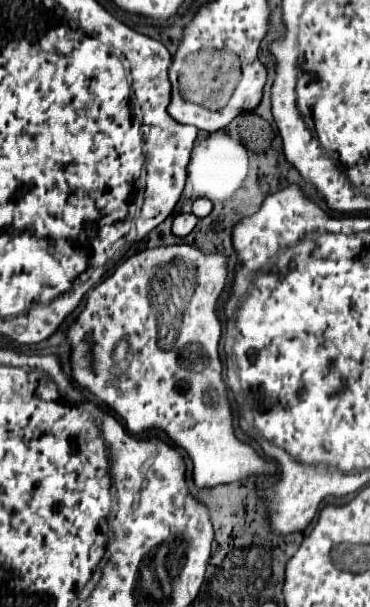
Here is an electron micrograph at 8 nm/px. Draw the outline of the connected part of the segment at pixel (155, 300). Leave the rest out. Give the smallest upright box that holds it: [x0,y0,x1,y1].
[66,244,276,488]

